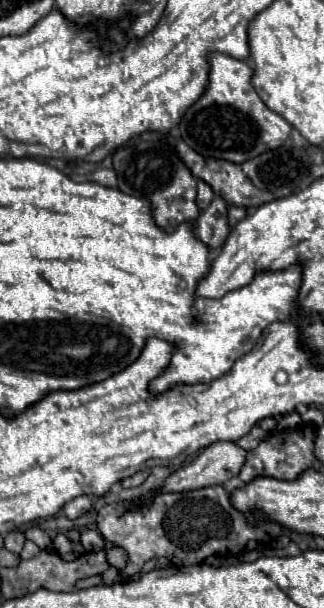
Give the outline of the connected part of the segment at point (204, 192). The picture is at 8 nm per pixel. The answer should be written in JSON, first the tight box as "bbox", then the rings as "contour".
{"bbox":[197,181,215,209],"contour":[[[199,181],[199,187],[197,187],[197,205],[199,205],[199,209],[207,209],[211,199],[213,199],[213,195],[215,195],[213,189],[207,183]]]}

